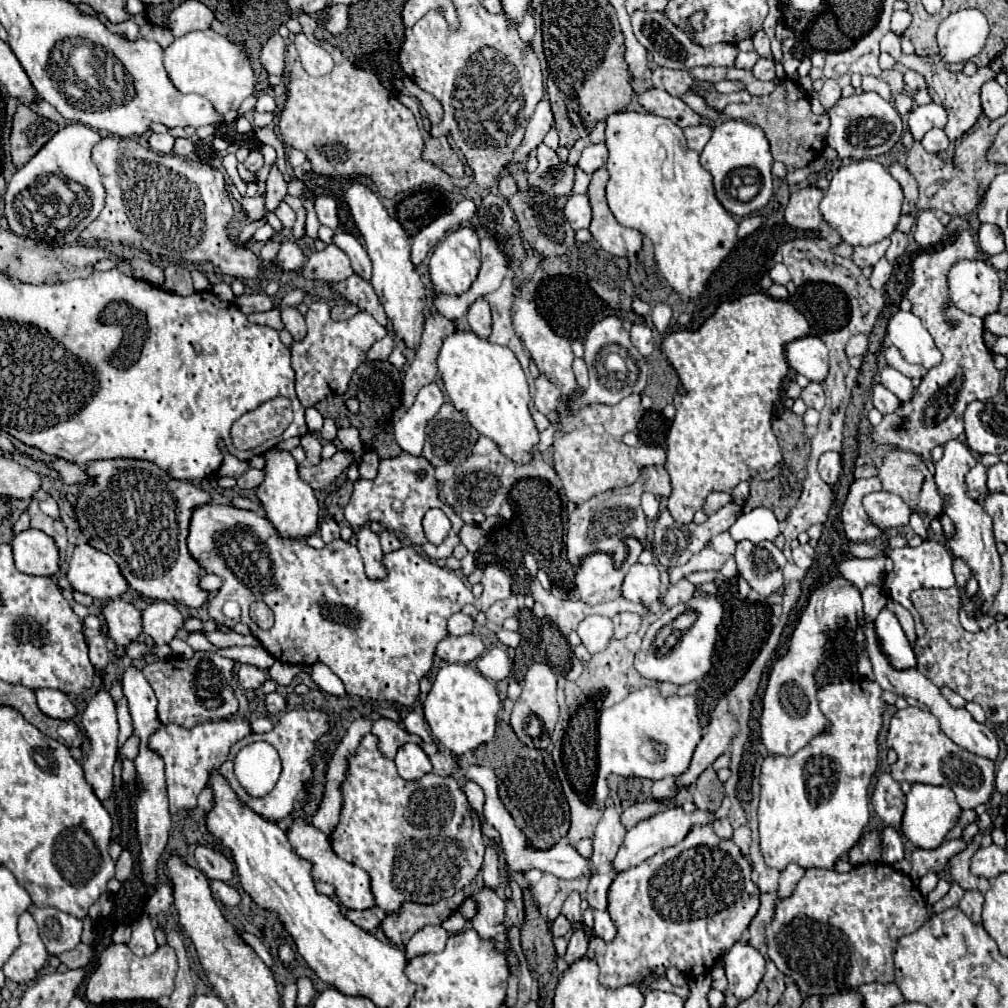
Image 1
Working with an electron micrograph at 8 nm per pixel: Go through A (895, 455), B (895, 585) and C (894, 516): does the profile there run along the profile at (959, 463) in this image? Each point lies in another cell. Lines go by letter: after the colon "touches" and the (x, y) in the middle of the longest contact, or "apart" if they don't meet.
A: touches (936, 488)
B: touches (949, 550)
C: apart

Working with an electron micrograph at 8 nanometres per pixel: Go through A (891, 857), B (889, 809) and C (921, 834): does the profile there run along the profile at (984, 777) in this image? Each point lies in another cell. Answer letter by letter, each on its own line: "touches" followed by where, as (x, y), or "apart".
A: apart
B: touches (892, 776)
C: touches (942, 786)

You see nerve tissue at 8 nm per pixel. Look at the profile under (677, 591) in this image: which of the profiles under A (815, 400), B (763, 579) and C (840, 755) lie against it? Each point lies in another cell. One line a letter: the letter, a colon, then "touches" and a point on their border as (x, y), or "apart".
A: apart
B: apart
C: apart

